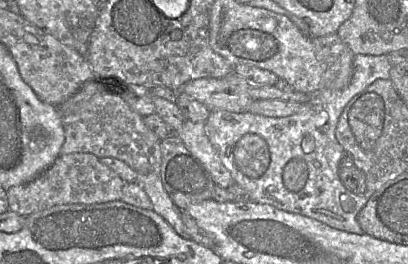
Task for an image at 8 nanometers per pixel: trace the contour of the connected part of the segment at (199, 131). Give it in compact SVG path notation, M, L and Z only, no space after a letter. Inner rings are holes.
M186 121L180 131L173 134L177 134L186 148L199 159L217 186L227 189L235 183L231 173L223 165L217 150L210 142L204 122Z

